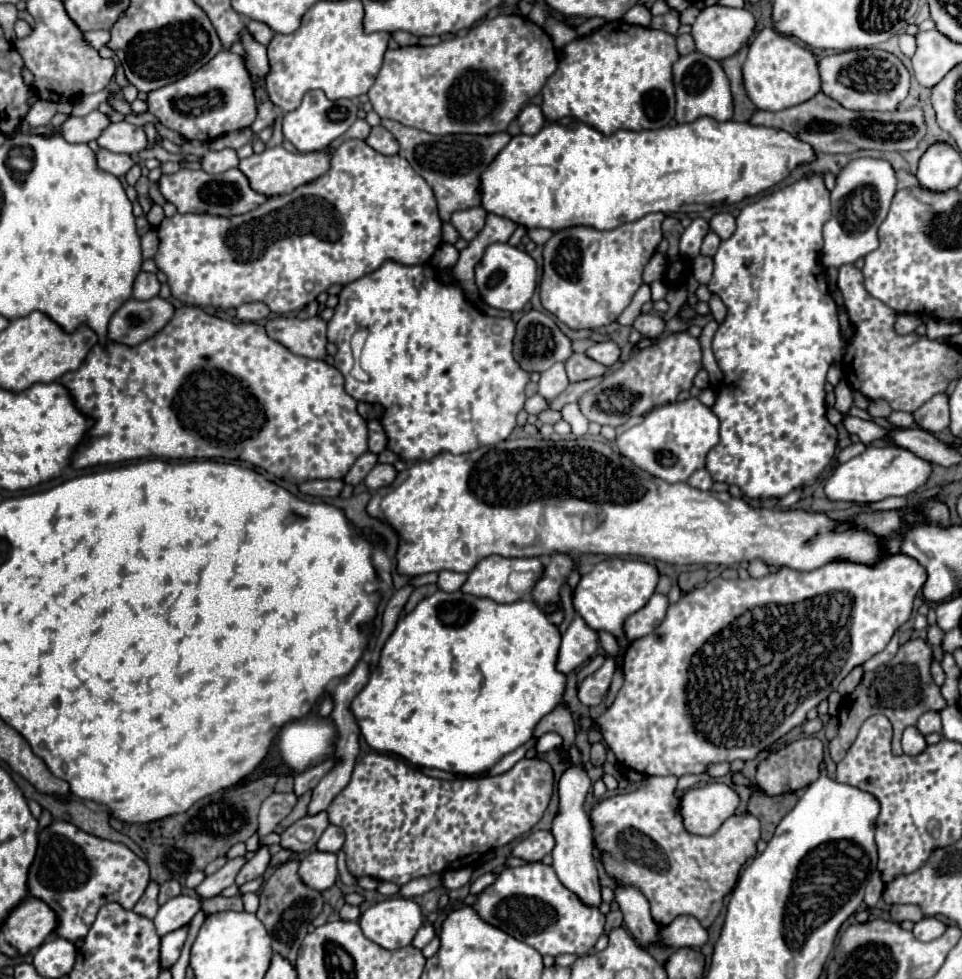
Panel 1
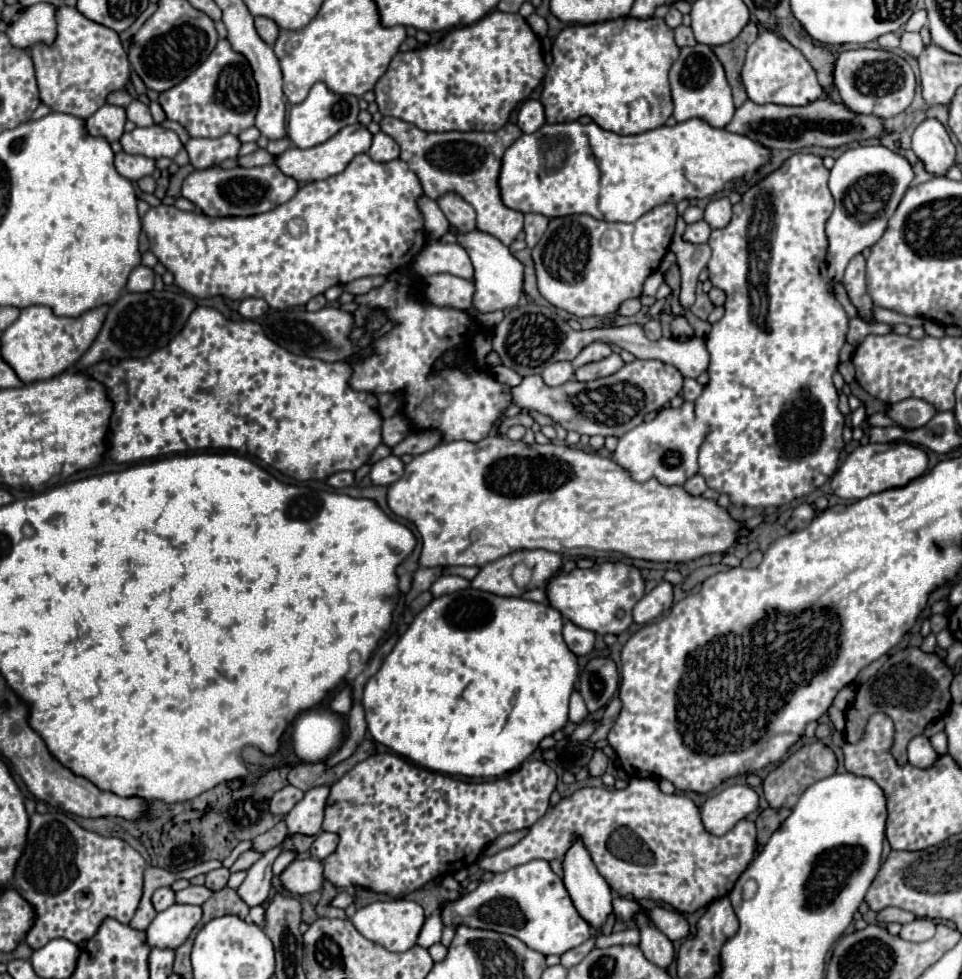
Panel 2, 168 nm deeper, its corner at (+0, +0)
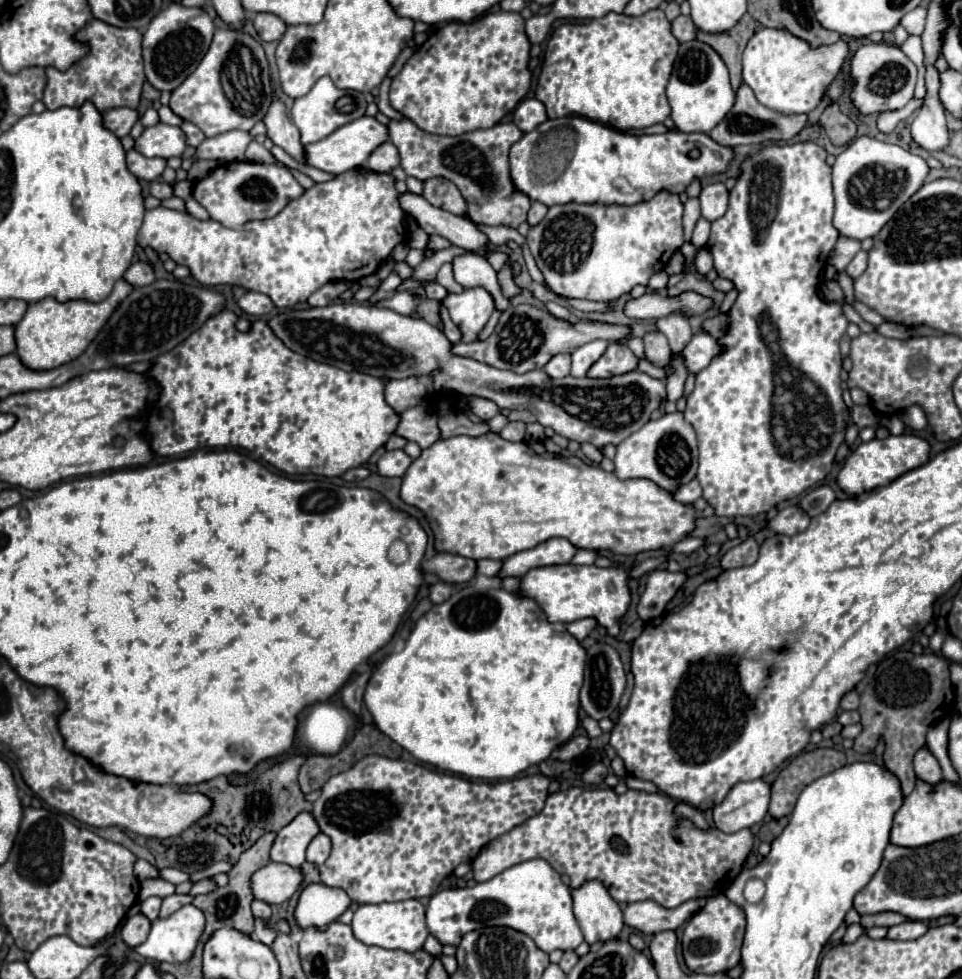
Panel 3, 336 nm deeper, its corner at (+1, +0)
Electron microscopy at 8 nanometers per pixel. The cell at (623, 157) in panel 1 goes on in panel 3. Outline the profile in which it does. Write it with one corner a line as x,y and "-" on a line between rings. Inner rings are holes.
575,115
545,121
541,123
541,127
553,129
547,133
525,133
521,141
511,147
509,161
515,187
529,195
533,201
541,201
547,207
571,201
635,205
649,201
661,189
681,193
693,179
723,173
733,157
731,147
721,147
705,133
669,131
663,135
631,135
-
533,175
541,183
535,181
-
617,177
627,179
627,183
631,185
629,193
623,193
613,185
-
551,179
555,181
551,183

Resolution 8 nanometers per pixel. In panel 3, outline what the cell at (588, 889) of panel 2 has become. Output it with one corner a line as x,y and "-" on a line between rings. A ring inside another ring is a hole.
587,881
571,891
575,919
589,945
611,941
623,929
623,913
609,891
599,881

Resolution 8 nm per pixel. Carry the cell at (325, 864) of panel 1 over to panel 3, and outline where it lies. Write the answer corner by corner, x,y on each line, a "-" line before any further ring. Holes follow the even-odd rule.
267,863
251,875
253,897
263,903
283,903
287,901
301,885
303,875
299,869
293,869
285,863

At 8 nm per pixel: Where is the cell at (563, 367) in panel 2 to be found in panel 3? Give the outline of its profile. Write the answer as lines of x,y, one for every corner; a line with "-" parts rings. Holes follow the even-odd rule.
553,355
549,359
549,363
543,367
543,371
553,377
553,379
561,379
561,377
567,377
569,375
569,369
571,369
571,355

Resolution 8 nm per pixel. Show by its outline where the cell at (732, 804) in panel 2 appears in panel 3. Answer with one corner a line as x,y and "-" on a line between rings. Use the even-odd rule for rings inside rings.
765,779
737,783
725,801
713,809
715,827
723,833
737,833
741,829
761,823
771,801
771,785

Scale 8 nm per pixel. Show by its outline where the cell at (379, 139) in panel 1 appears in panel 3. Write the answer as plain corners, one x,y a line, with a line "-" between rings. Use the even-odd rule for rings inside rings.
391,141
379,145
371,153
371,157
367,159
367,167
377,171
377,173
391,173
393,169
399,167
399,151
397,151
397,147

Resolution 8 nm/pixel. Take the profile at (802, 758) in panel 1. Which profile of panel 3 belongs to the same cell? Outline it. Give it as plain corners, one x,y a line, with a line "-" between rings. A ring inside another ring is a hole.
813,749
797,755
775,779
769,815
779,819
793,811
799,793
819,779
845,765
845,753
837,749

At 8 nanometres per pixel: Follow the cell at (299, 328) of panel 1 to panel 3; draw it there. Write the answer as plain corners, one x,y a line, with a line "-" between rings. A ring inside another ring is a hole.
331,303
305,311
285,311
271,317
269,327
289,349
319,363
387,381
429,375
439,393
485,397
501,409
527,409
543,427
551,427
555,433
577,443
593,443
597,449
619,445
631,433
639,431
665,399
665,383
641,371
609,379
549,379
545,371
527,371
527,375
499,371
475,359
453,355
453,343
441,329
375,305

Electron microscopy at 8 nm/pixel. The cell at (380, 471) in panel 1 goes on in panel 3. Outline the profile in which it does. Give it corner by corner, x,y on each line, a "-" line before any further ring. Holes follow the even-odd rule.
403,449
387,451
379,461
377,461
377,473
383,477
403,477
407,467
411,465
411,457

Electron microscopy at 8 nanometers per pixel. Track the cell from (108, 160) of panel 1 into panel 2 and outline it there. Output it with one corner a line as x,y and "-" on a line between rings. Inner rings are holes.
124,151
116,153
114,167
122,177
126,177
130,181
138,181
140,177
152,175
152,171
156,169
154,159
148,159
148,157
142,157
142,155
128,155

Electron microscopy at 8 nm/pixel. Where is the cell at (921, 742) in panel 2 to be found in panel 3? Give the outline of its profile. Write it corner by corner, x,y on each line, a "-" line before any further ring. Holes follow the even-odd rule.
925,747
919,749
915,759
913,759
913,763
915,763
915,773
917,773
917,777
921,781
925,781
929,785
937,785
937,783
943,781
941,767
939,767
937,759
931,755
929,749
925,749

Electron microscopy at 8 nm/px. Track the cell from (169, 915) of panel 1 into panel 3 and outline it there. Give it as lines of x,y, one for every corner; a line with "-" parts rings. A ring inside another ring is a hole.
185,905
171,917
153,921
147,941
135,947
135,951
145,959
153,957
167,963
185,963
191,959
203,929
203,913
195,905

